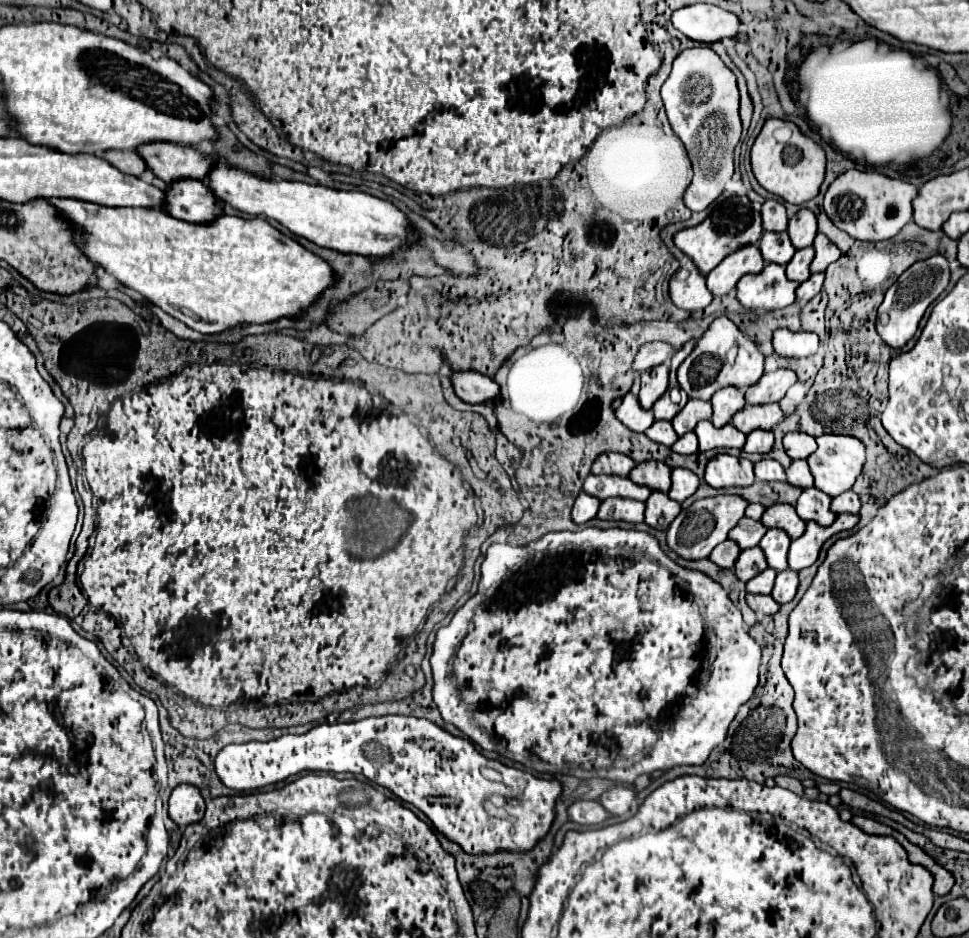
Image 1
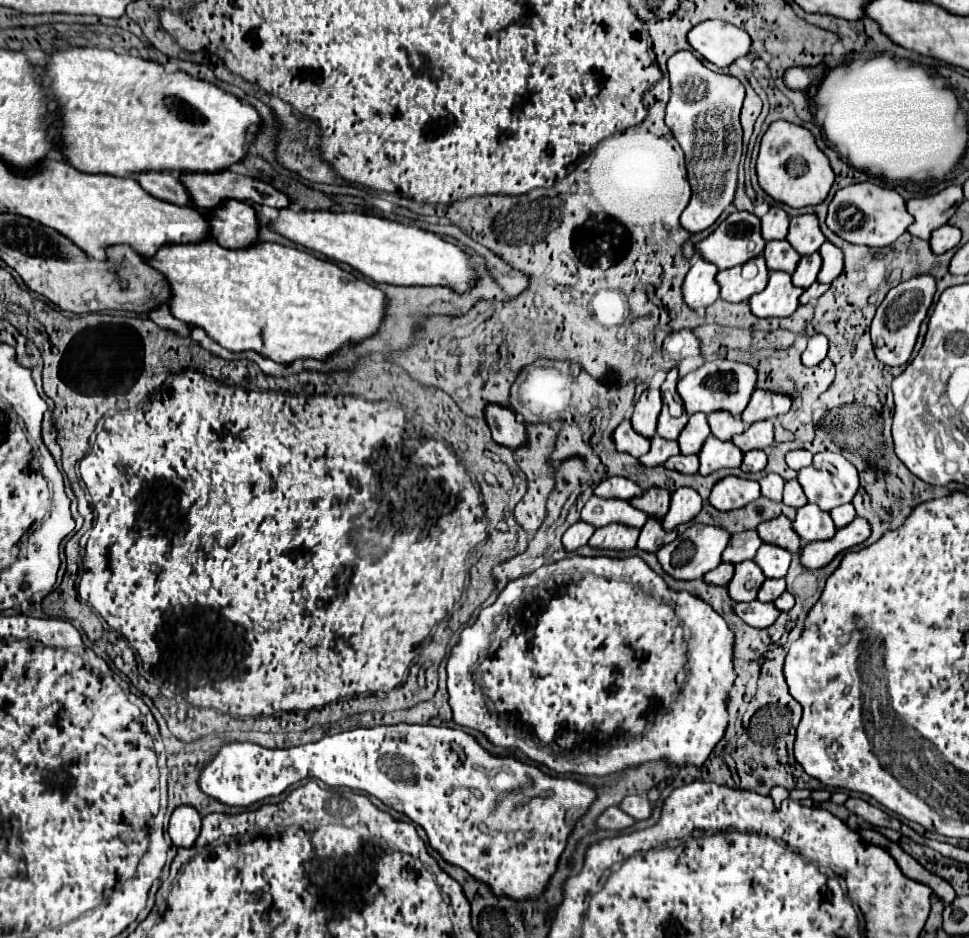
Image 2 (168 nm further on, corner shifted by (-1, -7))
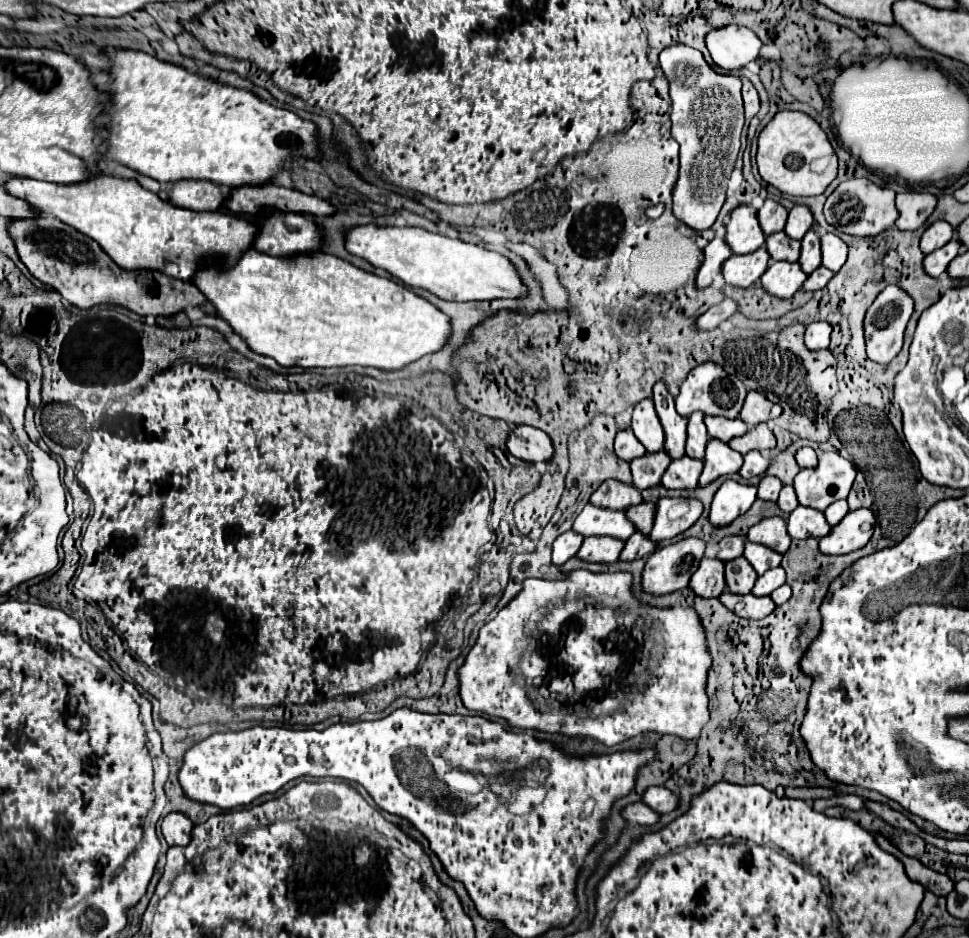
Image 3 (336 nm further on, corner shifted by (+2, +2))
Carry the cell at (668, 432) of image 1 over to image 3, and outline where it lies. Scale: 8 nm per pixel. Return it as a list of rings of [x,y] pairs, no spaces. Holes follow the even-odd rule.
[[[664,452],[646,454],[640,460],[632,460],[630,470],[632,470],[634,486],[638,490],[646,490],[646,488],[660,486],[662,474],[666,472],[668,464],[670,464],[670,460],[668,460],[668,456],[664,456]]]

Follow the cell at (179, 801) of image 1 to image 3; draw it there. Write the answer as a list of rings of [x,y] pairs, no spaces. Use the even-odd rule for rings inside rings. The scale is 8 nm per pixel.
[[[172,812],[162,820],[162,836],[168,846],[186,846],[190,842],[190,832],[194,824],[188,816],[180,816],[180,812]]]

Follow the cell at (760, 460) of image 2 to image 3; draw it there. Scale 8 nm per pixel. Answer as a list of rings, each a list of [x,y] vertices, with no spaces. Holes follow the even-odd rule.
[[[748,452],[744,456],[744,466],[740,470],[742,478],[752,478],[752,476],[762,476],[768,468],[768,460],[760,452]]]

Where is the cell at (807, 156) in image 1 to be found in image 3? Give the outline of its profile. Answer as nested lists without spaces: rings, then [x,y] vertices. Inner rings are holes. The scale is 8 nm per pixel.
[[[780,112],[766,124],[758,138],[756,162],[760,176],[790,196],[822,194],[838,172],[838,156],[826,132],[804,112]]]

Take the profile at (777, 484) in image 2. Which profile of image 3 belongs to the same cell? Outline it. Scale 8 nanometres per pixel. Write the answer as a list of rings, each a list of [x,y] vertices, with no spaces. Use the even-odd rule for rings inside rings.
[[[764,476],[762,482],[758,484],[758,498],[768,500],[768,502],[776,502],[780,488],[782,488],[782,482],[776,476]]]

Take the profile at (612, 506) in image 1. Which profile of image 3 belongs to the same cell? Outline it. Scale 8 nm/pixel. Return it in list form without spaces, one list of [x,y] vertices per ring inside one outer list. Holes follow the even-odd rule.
[[[608,536],[600,538],[588,538],[584,540],[582,548],[578,550],[578,558],[584,562],[596,562],[596,564],[612,564],[618,560],[622,546],[618,540],[608,540]]]

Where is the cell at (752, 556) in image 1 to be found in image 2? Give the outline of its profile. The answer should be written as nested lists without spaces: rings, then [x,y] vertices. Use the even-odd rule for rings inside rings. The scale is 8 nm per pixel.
[[[743,561],[735,565],[735,575],[731,583],[727,585],[729,595],[735,597],[735,601],[751,601],[757,599],[757,591],[763,585],[765,575],[755,565],[755,561]]]

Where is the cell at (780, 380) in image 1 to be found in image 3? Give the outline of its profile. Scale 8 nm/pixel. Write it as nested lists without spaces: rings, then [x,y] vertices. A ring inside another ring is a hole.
[[[748,392],[746,402],[742,406],[742,412],[740,412],[740,418],[750,428],[754,428],[756,424],[762,424],[762,422],[768,422],[772,418],[778,418],[780,414],[782,414],[782,408],[778,404],[770,402],[760,392]]]

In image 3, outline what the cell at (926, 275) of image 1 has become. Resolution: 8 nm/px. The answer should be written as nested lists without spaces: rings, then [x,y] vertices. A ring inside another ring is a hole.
[[[886,286],[878,294],[878,298],[874,300],[874,304],[868,308],[868,312],[864,316],[866,354],[870,360],[874,360],[878,364],[888,364],[900,352],[904,330],[906,330],[906,324],[912,316],[912,310],[914,310],[912,298],[906,292],[900,292],[900,288],[896,288],[896,286]]]

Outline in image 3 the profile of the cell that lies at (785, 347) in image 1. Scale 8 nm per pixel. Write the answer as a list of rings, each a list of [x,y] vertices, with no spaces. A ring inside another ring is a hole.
[[[812,322],[812,324],[808,324],[808,328],[806,328],[806,346],[810,350],[828,348],[830,332],[832,332],[832,326],[828,322]]]

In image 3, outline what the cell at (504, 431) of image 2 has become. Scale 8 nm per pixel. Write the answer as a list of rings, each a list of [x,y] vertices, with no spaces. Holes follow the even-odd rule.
[[[516,426],[508,438],[508,450],[526,462],[548,462],[554,456],[552,440],[546,432],[532,426]]]

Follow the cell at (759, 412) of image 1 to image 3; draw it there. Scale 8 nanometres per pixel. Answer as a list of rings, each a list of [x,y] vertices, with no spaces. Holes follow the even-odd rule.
[[[758,424],[756,428],[750,428],[746,432],[746,436],[740,436],[740,440],[732,440],[732,444],[728,444],[728,446],[744,456],[750,450],[758,450],[758,452],[772,450],[776,446],[776,438],[766,424]]]

